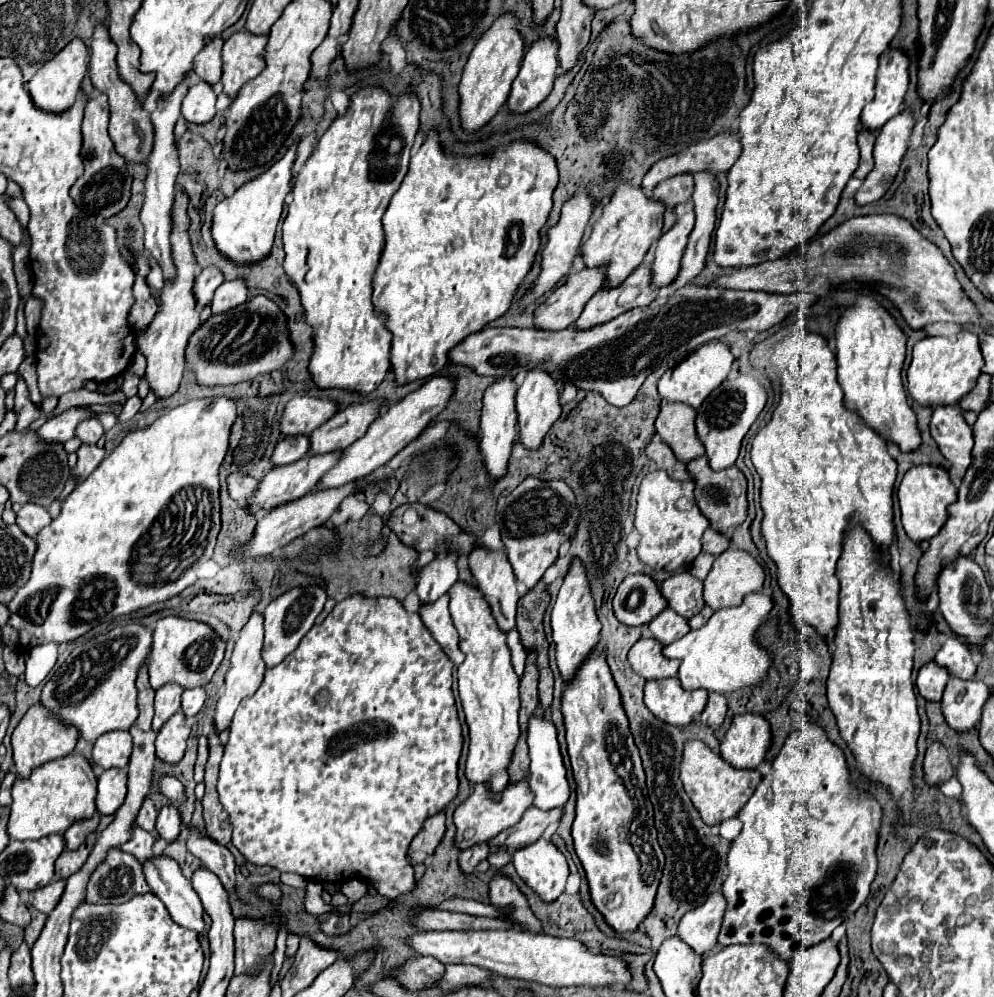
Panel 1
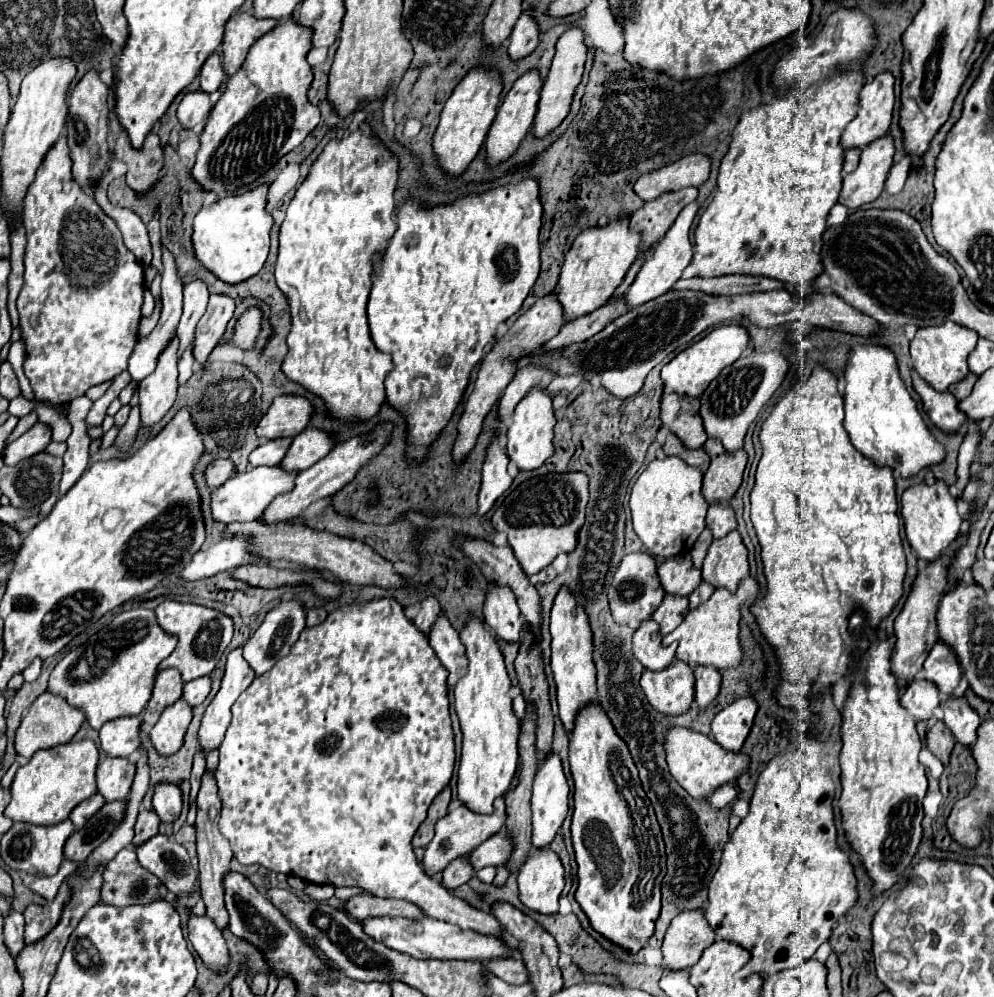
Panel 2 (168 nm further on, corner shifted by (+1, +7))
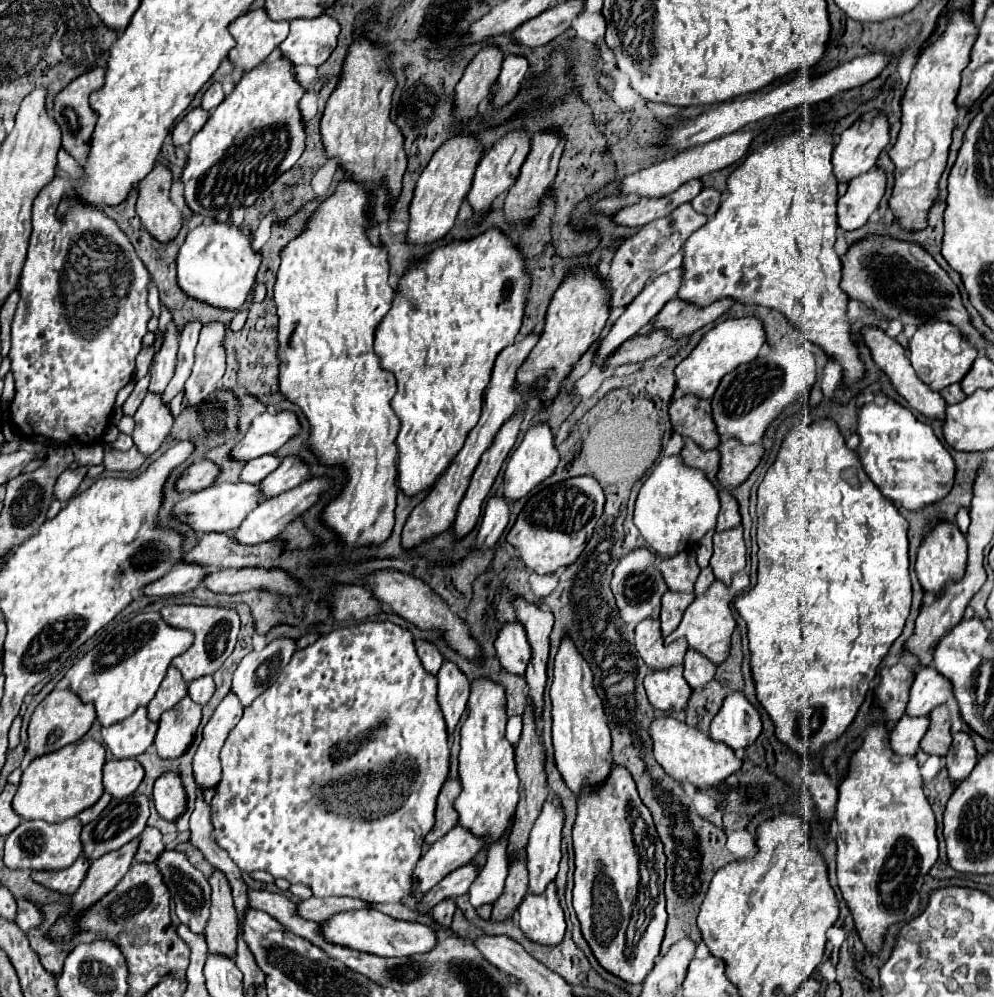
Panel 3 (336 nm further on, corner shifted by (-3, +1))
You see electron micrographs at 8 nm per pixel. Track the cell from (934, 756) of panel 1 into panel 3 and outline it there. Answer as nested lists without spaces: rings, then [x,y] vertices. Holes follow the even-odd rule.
[[[947,704],[937,706],[929,714],[929,728],[921,740],[921,748],[927,754],[935,756],[945,756],[951,746],[951,718],[949,718],[949,708]]]

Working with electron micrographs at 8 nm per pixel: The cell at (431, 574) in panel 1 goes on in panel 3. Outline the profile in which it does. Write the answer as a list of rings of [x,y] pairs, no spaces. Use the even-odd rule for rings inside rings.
[[[423,642],[419,648],[417,648],[417,656],[421,658],[421,664],[423,668],[429,672],[429,674],[437,674],[439,672],[439,666],[443,664],[443,658],[437,650],[435,644],[429,644],[429,642]]]

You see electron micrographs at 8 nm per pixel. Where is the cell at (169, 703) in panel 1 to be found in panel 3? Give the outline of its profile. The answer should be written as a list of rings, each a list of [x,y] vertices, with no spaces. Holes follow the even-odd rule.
[[[169,666],[165,680],[161,682],[155,698],[149,702],[147,710],[149,710],[149,718],[151,720],[159,720],[161,714],[169,708],[173,708],[181,698],[187,696],[187,682],[183,680],[183,676],[179,674],[179,670],[175,670],[173,666]]]

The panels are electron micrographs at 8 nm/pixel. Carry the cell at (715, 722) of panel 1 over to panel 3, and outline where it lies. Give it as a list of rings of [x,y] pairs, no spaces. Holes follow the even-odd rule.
[[[687,650],[683,668],[683,676],[691,688],[703,688],[715,674],[715,664],[695,650]]]

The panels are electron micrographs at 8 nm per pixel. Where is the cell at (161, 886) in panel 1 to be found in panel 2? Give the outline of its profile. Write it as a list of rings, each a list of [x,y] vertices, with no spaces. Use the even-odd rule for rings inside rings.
[[[187,910],[187,916],[189,916],[189,940],[193,942],[195,952],[203,958],[203,962],[209,968],[221,972],[229,960],[221,930],[209,916],[195,916],[191,910]]]

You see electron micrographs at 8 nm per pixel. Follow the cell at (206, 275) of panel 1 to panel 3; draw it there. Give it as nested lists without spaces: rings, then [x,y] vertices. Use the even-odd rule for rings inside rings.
[[[191,322],[191,324],[187,324],[185,330],[181,332],[179,352],[177,352],[177,366],[175,366],[175,374],[173,374],[171,382],[167,384],[167,390],[165,390],[163,396],[161,396],[163,404],[169,404],[169,402],[173,400],[173,396],[177,396],[177,394],[183,390],[183,384],[185,384],[187,378],[191,376],[199,330],[201,330],[201,324],[199,324],[199,322]]]

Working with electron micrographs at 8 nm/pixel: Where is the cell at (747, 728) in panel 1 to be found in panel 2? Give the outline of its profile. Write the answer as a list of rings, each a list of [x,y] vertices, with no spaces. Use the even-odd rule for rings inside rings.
[[[739,698],[723,708],[711,722],[713,738],[729,752],[739,752],[751,732],[757,704],[753,698]]]

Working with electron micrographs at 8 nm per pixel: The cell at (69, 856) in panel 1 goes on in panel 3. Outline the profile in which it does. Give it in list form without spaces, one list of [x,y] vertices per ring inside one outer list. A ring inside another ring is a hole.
[[[131,794],[131,798],[121,798],[121,800],[113,798],[97,820],[83,826],[83,832],[81,832],[83,854],[89,860],[97,860],[99,856],[111,850],[119,850],[123,844],[131,842],[143,832],[143,828],[147,826],[147,818],[149,818],[149,798],[147,796]]]

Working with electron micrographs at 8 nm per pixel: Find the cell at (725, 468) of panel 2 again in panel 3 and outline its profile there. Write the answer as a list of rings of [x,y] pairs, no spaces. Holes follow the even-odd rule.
[[[729,438],[719,444],[719,452],[721,452],[721,468],[717,474],[717,482],[719,486],[733,490],[735,486],[743,484],[749,478],[749,474],[761,462],[765,450],[761,444],[743,446],[737,438]]]

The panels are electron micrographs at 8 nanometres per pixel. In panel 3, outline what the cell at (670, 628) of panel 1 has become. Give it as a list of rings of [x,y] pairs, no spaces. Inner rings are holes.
[[[665,592],[663,594],[663,608],[661,608],[663,636],[669,636],[677,628],[685,608],[693,602],[693,598],[695,594],[683,594],[683,592]]]

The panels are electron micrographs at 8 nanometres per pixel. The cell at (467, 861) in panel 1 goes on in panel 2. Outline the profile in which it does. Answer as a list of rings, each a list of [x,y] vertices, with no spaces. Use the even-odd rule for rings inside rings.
[[[467,854],[457,858],[455,862],[451,862],[445,870],[443,870],[443,886],[453,890],[465,882],[469,882],[469,878],[475,874],[475,870],[471,868],[471,864],[467,864]]]

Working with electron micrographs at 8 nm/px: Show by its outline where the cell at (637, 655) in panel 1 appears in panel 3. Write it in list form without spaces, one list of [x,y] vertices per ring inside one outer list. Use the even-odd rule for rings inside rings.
[[[643,620],[635,626],[635,648],[653,670],[665,670],[681,664],[687,652],[687,640],[675,640],[665,646],[659,620]]]

